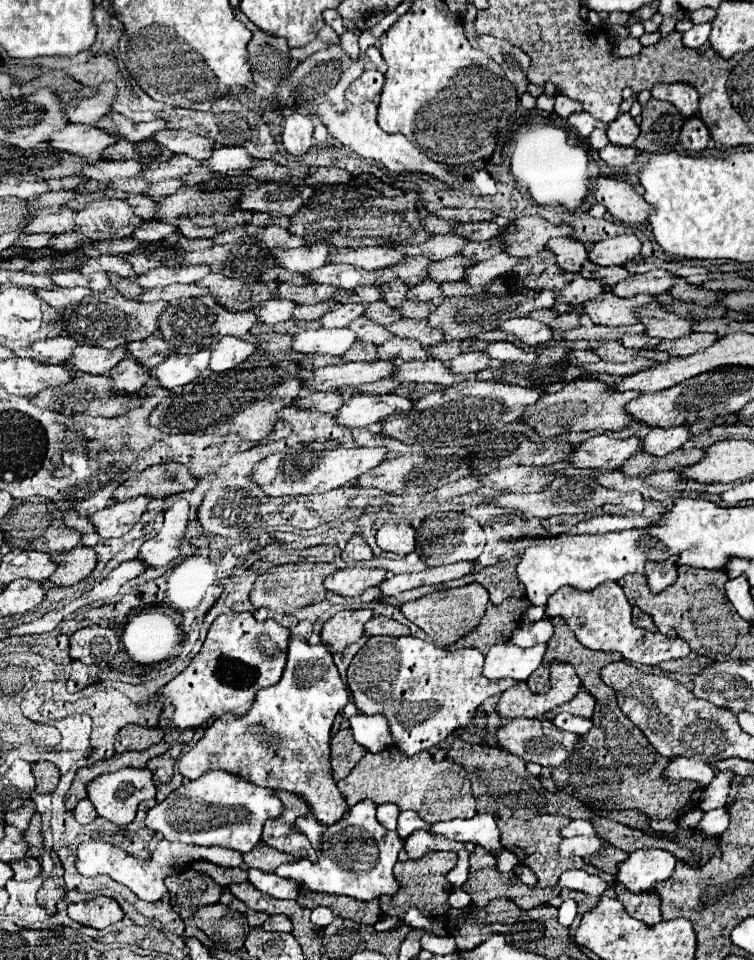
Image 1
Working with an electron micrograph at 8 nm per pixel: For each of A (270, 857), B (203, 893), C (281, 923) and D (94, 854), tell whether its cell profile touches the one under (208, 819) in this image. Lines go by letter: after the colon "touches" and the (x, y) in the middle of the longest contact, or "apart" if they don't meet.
A: touches (252, 848)
B: apart
C: apart
D: touches (204, 845)

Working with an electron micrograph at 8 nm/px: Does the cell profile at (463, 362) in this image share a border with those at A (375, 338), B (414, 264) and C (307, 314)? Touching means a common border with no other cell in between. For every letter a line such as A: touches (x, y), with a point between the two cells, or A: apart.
A: apart
B: apart
C: apart

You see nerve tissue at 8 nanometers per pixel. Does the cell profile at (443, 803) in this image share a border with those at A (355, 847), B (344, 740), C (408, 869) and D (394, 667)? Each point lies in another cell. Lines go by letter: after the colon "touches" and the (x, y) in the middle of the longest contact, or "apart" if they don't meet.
A: touches (363, 801)
B: touches (354, 766)
C: apart
D: touches (408, 756)

